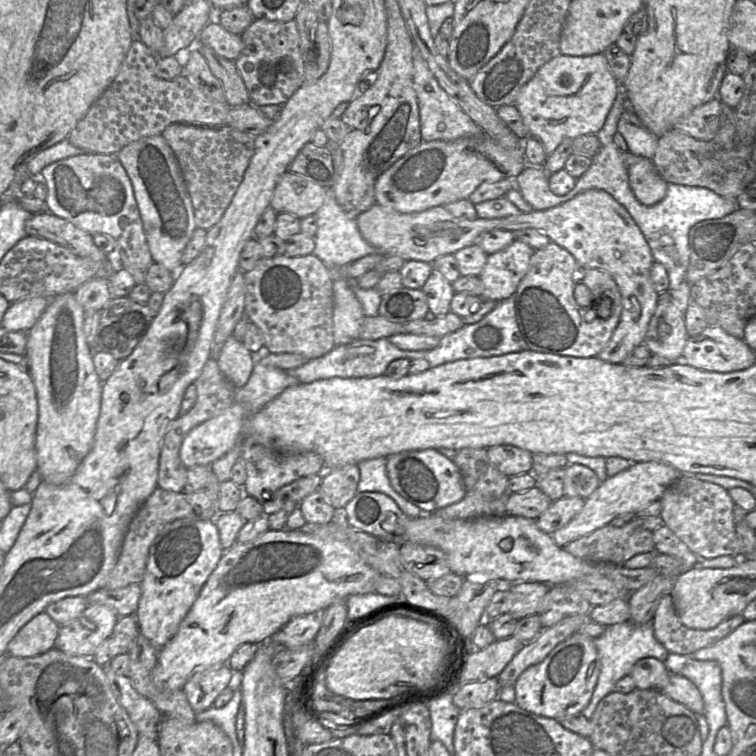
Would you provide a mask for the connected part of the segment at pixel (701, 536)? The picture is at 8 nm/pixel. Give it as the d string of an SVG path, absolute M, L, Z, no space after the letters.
M690 474L683 475L671 485L659 500L662 504L661 518L683 543L700 558L719 556L738 556L743 553L743 543L735 529L735 503L722 486L694 478Z

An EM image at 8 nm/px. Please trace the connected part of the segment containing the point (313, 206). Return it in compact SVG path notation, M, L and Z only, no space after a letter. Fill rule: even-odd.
M290 171L278 180L270 207L278 213L289 213L303 219L315 213L325 202L328 189L307 177Z

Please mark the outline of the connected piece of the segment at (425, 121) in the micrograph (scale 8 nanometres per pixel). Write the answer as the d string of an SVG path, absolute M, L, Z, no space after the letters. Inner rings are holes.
M414 45L413 50L413 83L417 94L420 116L420 132L422 141L432 140L454 141L462 137L475 136L483 133L480 127L461 109L461 107L439 85L434 74L429 69L426 61L421 56L419 49Z

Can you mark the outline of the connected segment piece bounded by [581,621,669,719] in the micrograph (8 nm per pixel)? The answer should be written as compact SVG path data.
M627 621L604 627L604 632L594 638L594 644L600 660L600 673L591 700L581 712L588 719L591 719L599 702L613 692L617 681L626 675L630 675L637 661L653 657L664 663L669 655L669 651L655 638L652 621L645 624Z

